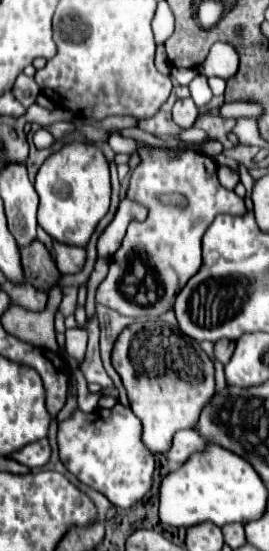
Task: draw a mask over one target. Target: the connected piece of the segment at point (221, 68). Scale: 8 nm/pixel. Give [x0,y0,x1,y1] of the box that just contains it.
[198,43,238,79]

